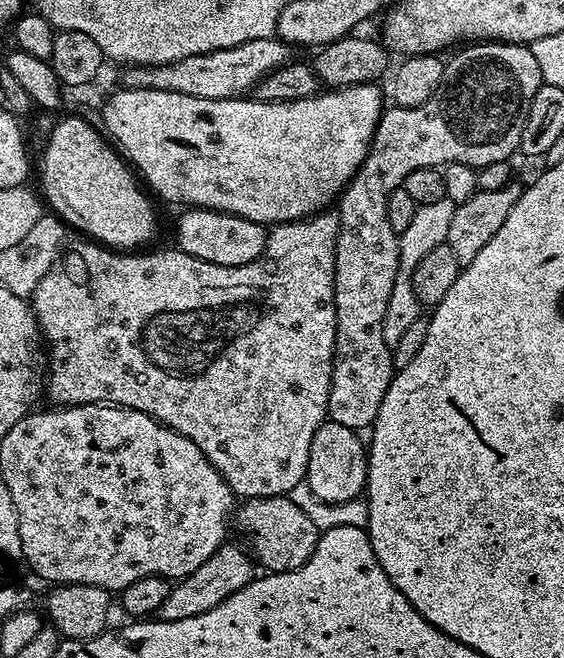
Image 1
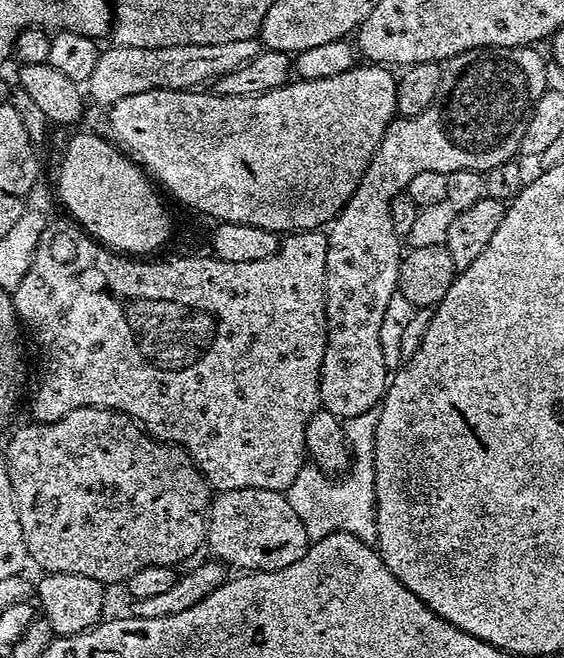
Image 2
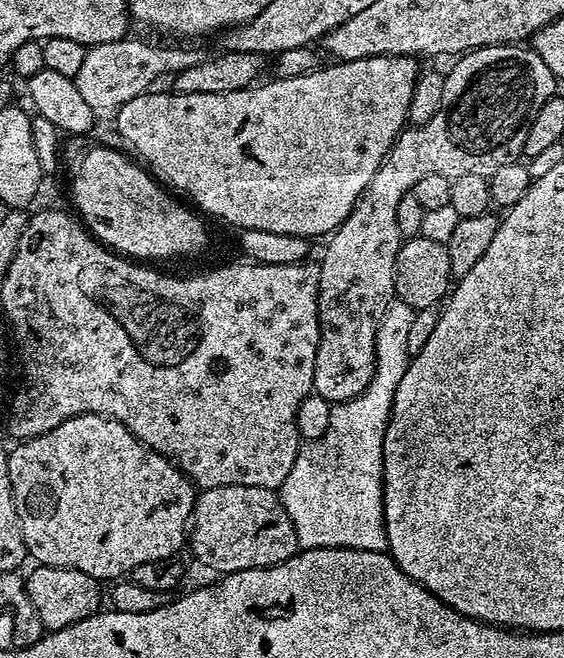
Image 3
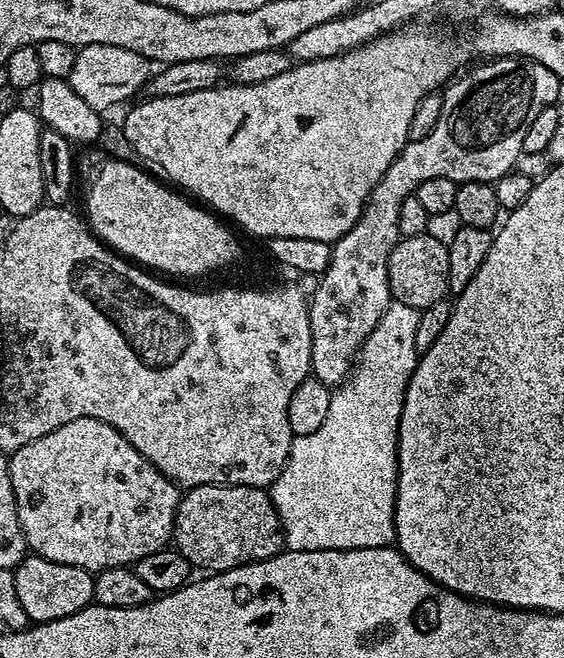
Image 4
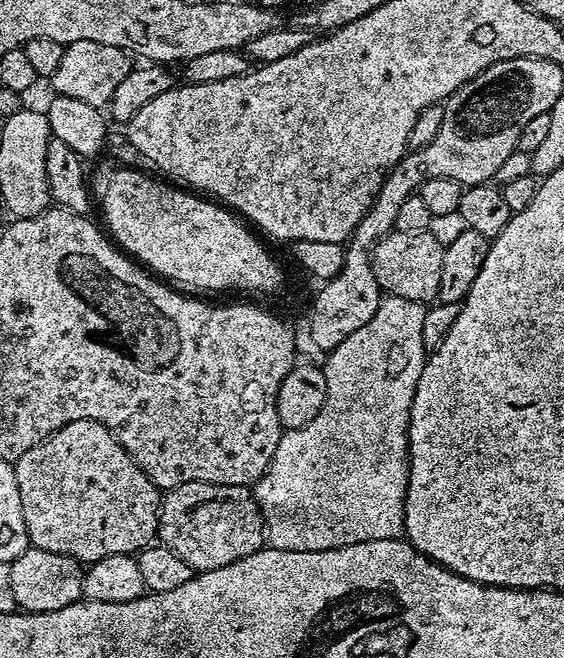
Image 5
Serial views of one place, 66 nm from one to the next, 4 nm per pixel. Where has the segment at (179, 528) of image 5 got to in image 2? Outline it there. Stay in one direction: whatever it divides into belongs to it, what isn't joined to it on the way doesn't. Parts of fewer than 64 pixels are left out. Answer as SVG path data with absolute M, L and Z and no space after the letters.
M226 490L211 497L206 517L206 548L232 570L269 572L294 566L307 554L310 541L302 518L294 514L287 495L274 490Z

